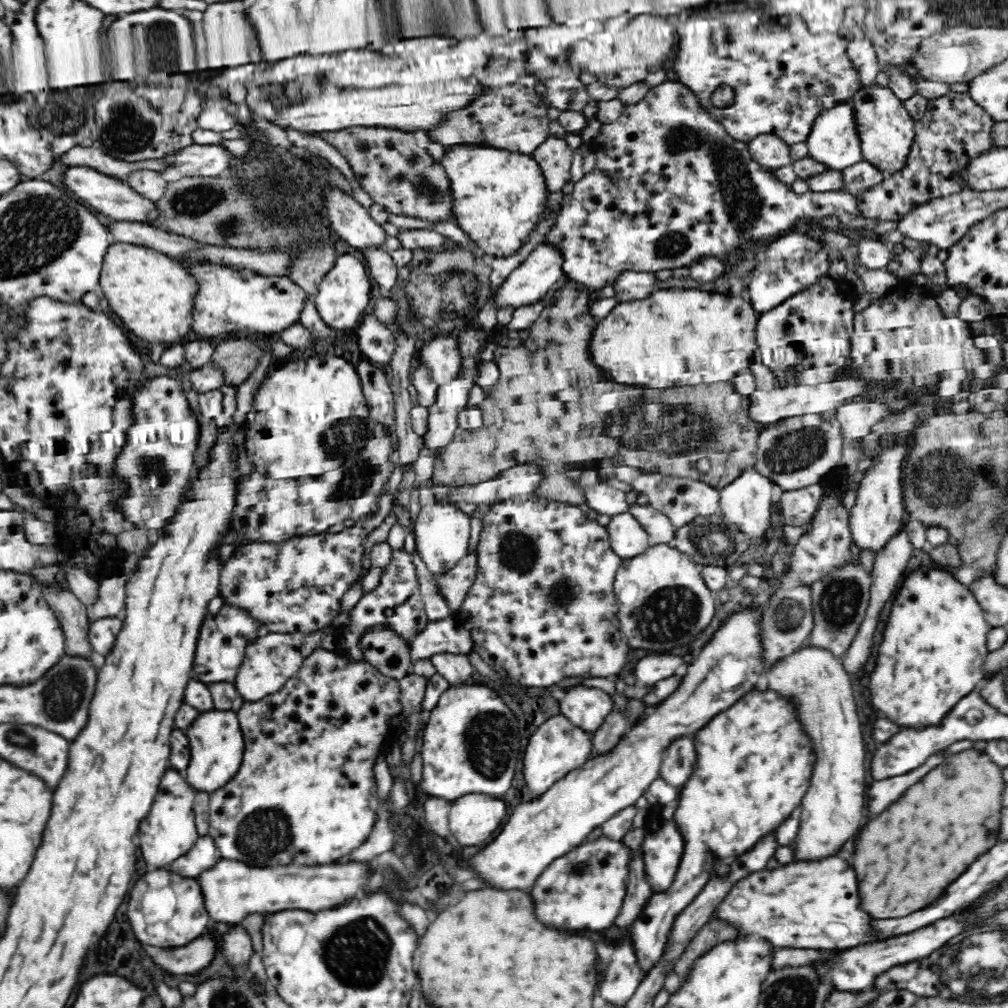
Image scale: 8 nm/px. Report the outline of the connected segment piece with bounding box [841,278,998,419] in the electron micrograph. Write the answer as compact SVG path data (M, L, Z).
M900 278L895 287L890 288L880 299L874 300L866 308L856 311L853 316L853 330L850 336L851 351L847 363L841 368L845 376L852 380L866 382L866 398L876 404L892 404L906 402L902 410L890 410L889 416L901 418L907 411L917 411L922 400L935 400L941 396L940 384L943 373L955 372L959 369L972 369L974 377L990 380L998 376L998 365L988 363L985 350L974 345L967 322L960 317L946 317L931 288L918 287L910 278Z

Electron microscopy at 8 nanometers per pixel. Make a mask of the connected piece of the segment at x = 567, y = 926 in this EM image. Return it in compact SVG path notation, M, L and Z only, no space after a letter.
M603 835L592 842L586 841L554 860L550 868L536 880L530 890L534 914L540 924L556 932L600 932L610 928L625 903L630 853L621 842L608 840Z

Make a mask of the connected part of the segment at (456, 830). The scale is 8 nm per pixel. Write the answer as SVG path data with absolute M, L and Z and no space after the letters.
M492 796L457 798L452 801L449 815L450 839L460 846L478 846L500 828L504 816L504 802Z

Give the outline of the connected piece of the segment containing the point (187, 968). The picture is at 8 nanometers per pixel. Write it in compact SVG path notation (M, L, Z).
M210 932L204 934L202 938L186 944L184 948L174 948L174 950L164 950L164 948L154 948L154 946L142 946L144 954L158 964L162 970L172 972L172 974L194 974L202 968L207 968L216 955L216 937L210 936Z

